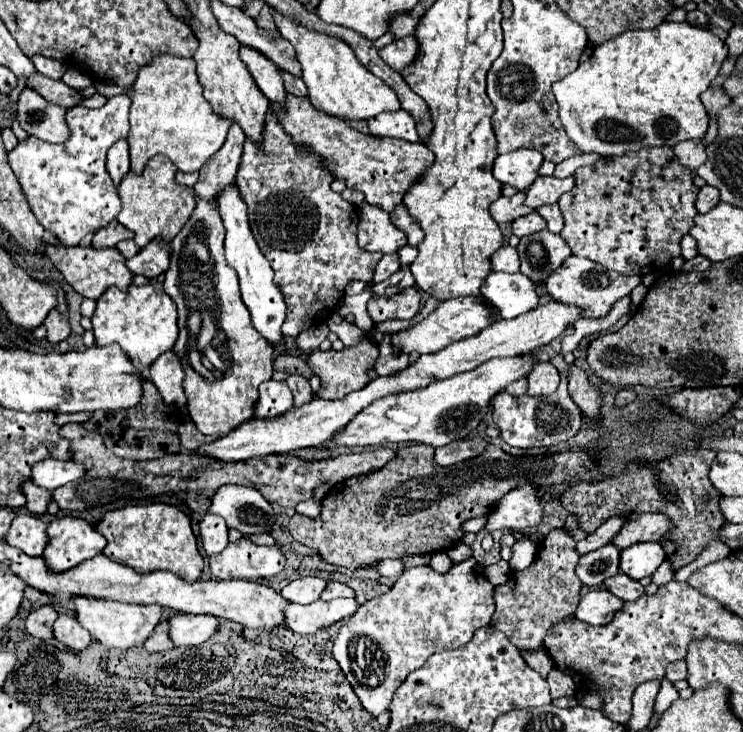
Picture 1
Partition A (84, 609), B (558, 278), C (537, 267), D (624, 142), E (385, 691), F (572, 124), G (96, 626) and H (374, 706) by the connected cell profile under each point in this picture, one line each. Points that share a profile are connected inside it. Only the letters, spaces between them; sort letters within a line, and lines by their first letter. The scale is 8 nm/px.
A G
B
C
D F
E H

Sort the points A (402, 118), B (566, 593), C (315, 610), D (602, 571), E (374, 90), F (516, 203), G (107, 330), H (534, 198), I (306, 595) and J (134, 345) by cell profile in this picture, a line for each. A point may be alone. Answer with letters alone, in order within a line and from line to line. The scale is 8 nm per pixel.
A
B
C
D
E
F
G J
H
I

